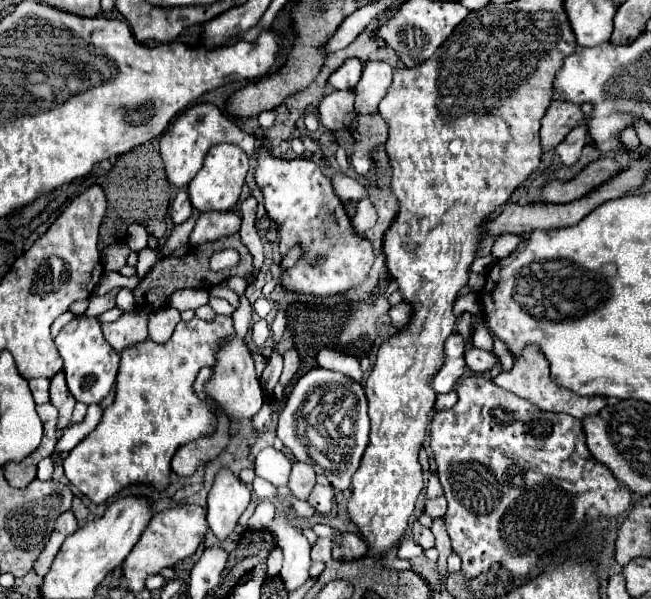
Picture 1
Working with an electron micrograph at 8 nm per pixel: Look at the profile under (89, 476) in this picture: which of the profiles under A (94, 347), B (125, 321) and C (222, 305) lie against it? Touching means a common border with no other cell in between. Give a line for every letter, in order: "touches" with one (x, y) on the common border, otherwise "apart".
A: touches (118, 371)
B: touches (133, 345)
C: touches (223, 315)

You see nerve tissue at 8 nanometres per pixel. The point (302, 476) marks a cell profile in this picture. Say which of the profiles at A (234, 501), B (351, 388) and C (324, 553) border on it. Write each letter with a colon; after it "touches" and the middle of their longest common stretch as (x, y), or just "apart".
A: apart
B: touches (310, 464)
C: apart

